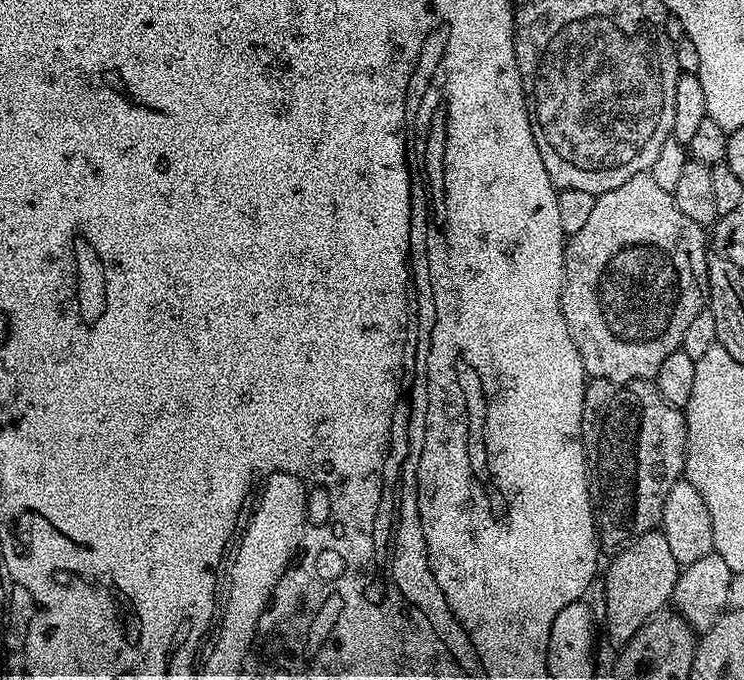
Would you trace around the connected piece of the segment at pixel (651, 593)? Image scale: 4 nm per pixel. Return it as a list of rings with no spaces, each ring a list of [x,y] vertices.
[[[663,530],[642,534],[633,544],[615,553],[611,560],[612,565],[609,566],[608,573],[603,573],[602,576],[602,607],[604,620],[608,623],[609,638],[616,646],[623,646],[645,622],[657,615],[671,601],[672,591],[678,582],[682,566],[674,558],[670,545],[666,543]]]

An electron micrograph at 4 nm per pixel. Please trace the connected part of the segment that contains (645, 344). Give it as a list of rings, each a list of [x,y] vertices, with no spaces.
[[[651,171],[639,172],[634,178],[626,178],[622,186],[596,197],[594,211],[589,220],[582,225],[578,234],[567,237],[564,246],[564,289],[560,295],[562,314],[566,318],[566,326],[570,330],[570,338],[574,338],[574,346],[578,346],[578,354],[582,358],[585,373],[593,380],[609,380],[615,384],[628,384],[631,380],[652,380],[658,366],[669,354],[674,354],[682,342],[682,334],[686,334],[690,321],[706,306],[708,299],[708,258],[710,248],[706,243],[705,229],[698,222],[690,222],[682,210],[678,210],[676,199],[671,192],[662,190],[658,182],[654,182]]]

